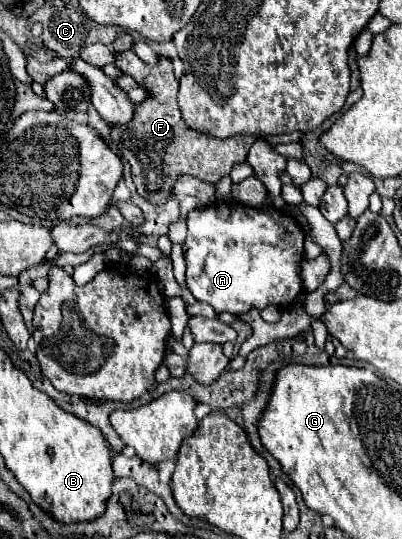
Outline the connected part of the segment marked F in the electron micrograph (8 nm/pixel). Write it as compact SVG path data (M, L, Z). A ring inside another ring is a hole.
M131 49L115 51L115 65L123 75L133 77L145 91L147 99L135 105L133 119L127 125L109 125L111 139L119 153L129 161L133 183L137 193L151 203L165 203L173 195L173 185L181 175L193 175L205 183L217 183L231 173L231 167L243 161L249 147L255 143L255 135L231 135L219 139L207 133L199 133L183 121L177 105L179 81L173 75L173 63L169 57L159 57L155 67L141 61Z

